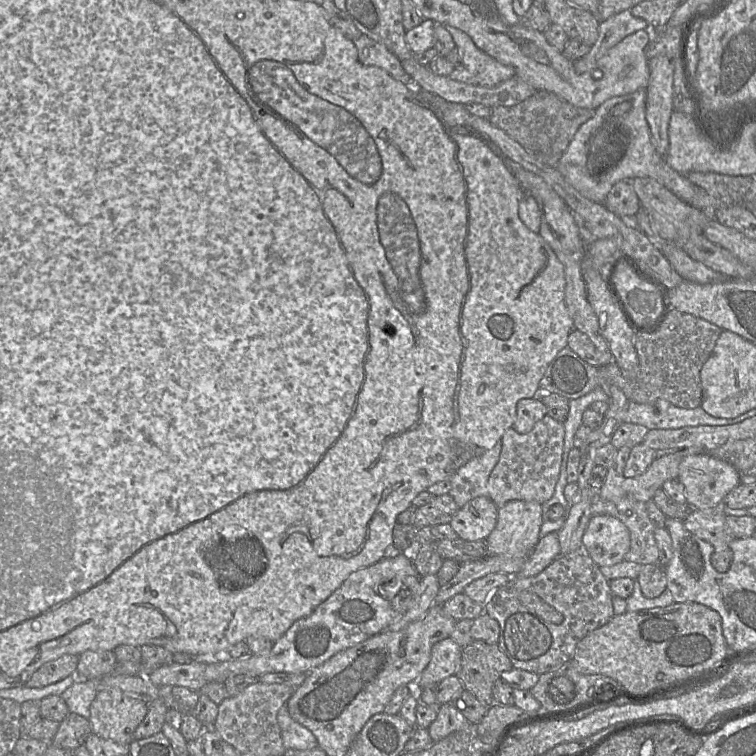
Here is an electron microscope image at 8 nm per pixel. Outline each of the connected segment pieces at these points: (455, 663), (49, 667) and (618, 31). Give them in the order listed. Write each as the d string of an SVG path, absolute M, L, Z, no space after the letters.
M451 638L435 643L431 660L418 679L421 688L433 688L445 678L456 675L461 661L462 648Z
M65 654L55 660L46 662L24 683L24 687L40 688L56 683L68 676L76 676L78 662L79 656L73 654Z
M630 10L622 11L600 21L596 43L587 55L574 61L576 71L582 73L591 69L598 59L625 37L647 28L648 23L644 19L633 16Z

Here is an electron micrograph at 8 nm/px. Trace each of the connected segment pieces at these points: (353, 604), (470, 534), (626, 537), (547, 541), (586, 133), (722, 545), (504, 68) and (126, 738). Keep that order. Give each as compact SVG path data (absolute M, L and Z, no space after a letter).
M390 553L377 563L351 573L342 585L309 616L295 621L286 633L273 643L268 653L251 654L243 660L221 659L214 663L208 663L205 677L208 683L224 683L229 677L241 674L258 679L266 673L309 673L336 653L385 631L392 622L402 617L411 608L412 599L416 598L421 578L413 561L406 557L404 553Z
M479 496L459 508L449 523L460 539L486 540L496 526L498 507L490 497Z
M604 514L590 518L582 536L582 550L598 567L624 561L629 549L630 534L623 522Z
M551 532L539 539L517 575L521 577L535 576L560 555L561 549L558 535L556 532Z
M639 89L630 94L612 97L602 103L595 110L594 115L577 130L555 167L583 197L595 203L604 203L611 188L617 182L637 177L650 177L658 180L679 199L691 205L696 186L685 175L672 169L655 149L651 139L650 127L646 120L646 98L646 89Z
M723 503L706 510L692 509L683 520L684 527L696 537L709 542L715 551L725 551L734 539L725 521Z
M446 27L461 54L461 64L473 74L479 86L494 87L516 75L513 67L505 65L481 51L463 31Z
M107 688L97 692L90 706L89 722L95 735L121 745L129 745L133 733L148 711L145 698Z

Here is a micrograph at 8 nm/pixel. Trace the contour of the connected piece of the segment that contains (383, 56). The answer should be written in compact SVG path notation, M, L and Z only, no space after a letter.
M365 34L353 41L357 50L359 61L366 66L376 66L394 79L404 84L412 84L409 75L404 71L401 61L391 53L383 44L371 39Z

